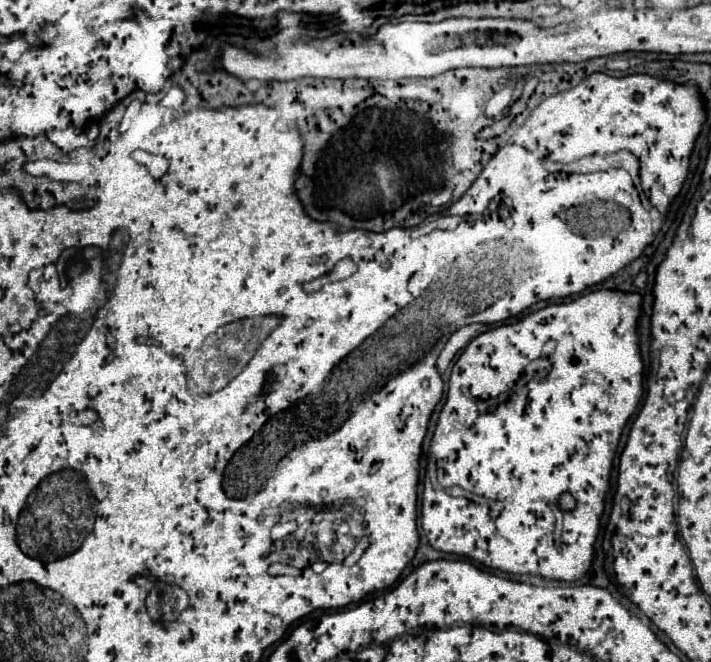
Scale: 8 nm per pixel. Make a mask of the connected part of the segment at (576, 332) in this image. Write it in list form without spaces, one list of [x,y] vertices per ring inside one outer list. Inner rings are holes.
[[[615,289],[594,290],[591,291],[591,293],[587,293],[587,295],[583,295],[583,297],[579,297],[579,299],[575,299],[575,301],[571,301],[571,303],[547,305],[547,307],[543,307],[543,309],[539,309],[539,311],[535,311],[535,313],[525,315],[525,317],[523,317],[521,321],[517,321],[517,323],[511,323],[511,325],[501,325],[501,327],[497,327],[497,329],[491,329],[491,331],[481,333],[481,335],[477,335],[475,339],[471,339],[471,343],[463,349],[463,353],[459,355],[459,359],[455,361],[455,365],[453,365],[453,369],[451,369],[451,376],[449,377],[446,387],[447,401],[445,401],[445,405],[443,405],[441,413],[439,413],[437,427],[435,427],[435,433],[433,433],[433,439],[431,439],[429,451],[430,454],[437,457],[437,473],[439,476],[439,483],[441,483],[443,487],[459,485],[461,489],[465,489],[465,491],[469,491],[469,493],[473,493],[473,495],[481,495],[481,497],[485,497],[485,499],[493,499],[493,501],[497,501],[497,505],[489,507],[489,505],[473,503],[473,501],[467,501],[467,499],[463,499],[463,497],[451,497],[451,495],[445,495],[443,491],[423,493],[423,505],[421,505],[421,527],[423,527],[425,537],[427,537],[427,541],[429,541],[429,545],[431,545],[433,549],[443,551],[443,553],[453,553],[453,555],[463,555],[463,557],[469,557],[469,559],[473,559],[473,561],[483,563],[485,567],[499,569],[499,571],[503,571],[503,573],[513,573],[513,575],[539,575],[539,573],[543,575],[543,573],[547,573],[547,561],[551,561],[551,557],[555,557],[555,545],[559,545],[559,521],[563,521],[563,511],[559,511],[559,503],[557,503],[557,499],[559,499],[559,495],[561,495],[561,493],[567,493],[567,461],[571,461],[571,457],[579,457],[579,453],[587,453],[587,449],[583,449],[583,437],[591,437],[591,433],[623,433],[623,427],[627,425],[627,421],[631,418],[627,417],[627,401],[635,401],[635,405],[637,405],[638,408],[643,398],[643,361],[639,361],[639,377],[635,377],[635,357],[641,357],[641,349],[639,349],[639,331],[637,331],[637,321],[639,321],[639,317],[643,315],[641,305],[643,305],[643,297],[641,297],[639,293],[623,293],[623,291],[615,291]],[[551,341],[553,341],[553,345],[555,345],[555,347],[553,347],[553,351],[551,351],[551,353],[547,353],[547,345],[549,345]],[[543,355],[545,355],[545,359],[549,361],[549,367],[547,367],[547,369],[541,369],[541,371],[535,371],[535,375],[531,377],[531,381],[527,381],[525,385],[524,382],[520,383],[519,379],[525,375],[527,367],[529,367],[533,361],[541,359]],[[509,390],[510,392],[513,391],[513,393],[509,395],[509,399],[507,399],[507,401],[503,401],[503,403],[497,403],[497,405],[495,405],[495,413],[491,413],[491,411],[489,411],[489,413],[481,415],[481,411],[479,411],[479,403],[481,403],[481,401],[487,401],[489,397],[497,397],[499,393],[507,393]]]

